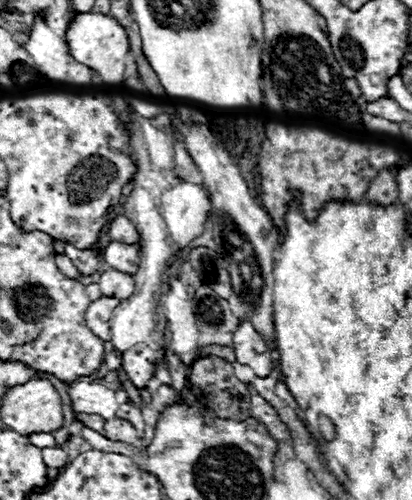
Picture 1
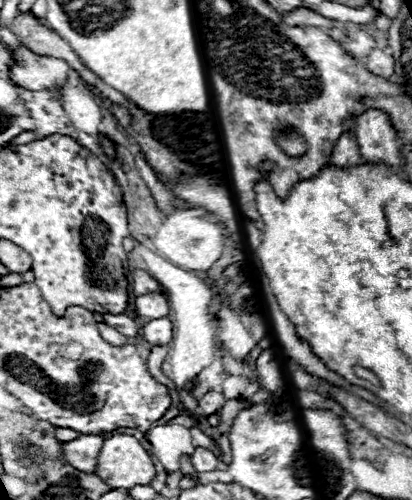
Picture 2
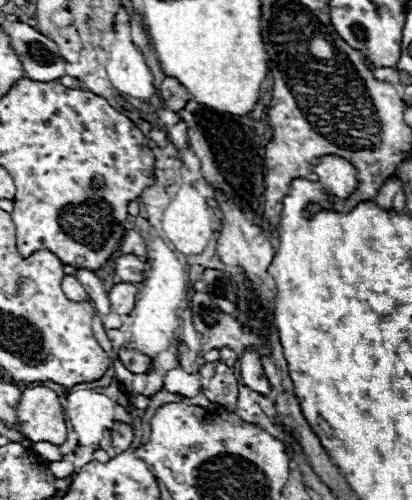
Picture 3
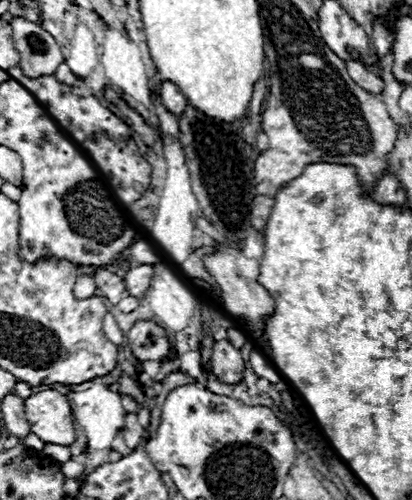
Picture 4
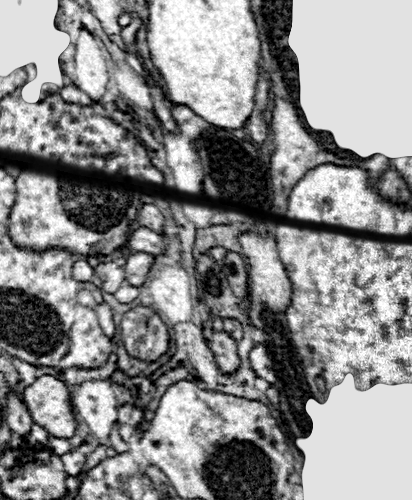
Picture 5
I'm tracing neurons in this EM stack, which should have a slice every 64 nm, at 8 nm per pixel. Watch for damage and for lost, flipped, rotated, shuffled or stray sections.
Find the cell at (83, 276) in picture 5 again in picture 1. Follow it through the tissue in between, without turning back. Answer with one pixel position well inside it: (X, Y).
(65, 265)

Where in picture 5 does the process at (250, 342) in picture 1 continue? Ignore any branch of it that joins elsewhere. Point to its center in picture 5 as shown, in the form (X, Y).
(263, 364)

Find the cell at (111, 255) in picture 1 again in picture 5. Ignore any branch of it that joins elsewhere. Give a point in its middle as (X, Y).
(143, 240)

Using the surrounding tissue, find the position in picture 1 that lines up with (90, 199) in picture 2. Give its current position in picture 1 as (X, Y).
(104, 140)

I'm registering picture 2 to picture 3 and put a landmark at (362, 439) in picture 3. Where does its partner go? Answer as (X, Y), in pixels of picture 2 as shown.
(404, 365)

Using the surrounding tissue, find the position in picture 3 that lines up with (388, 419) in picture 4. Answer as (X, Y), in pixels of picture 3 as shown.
(391, 427)

